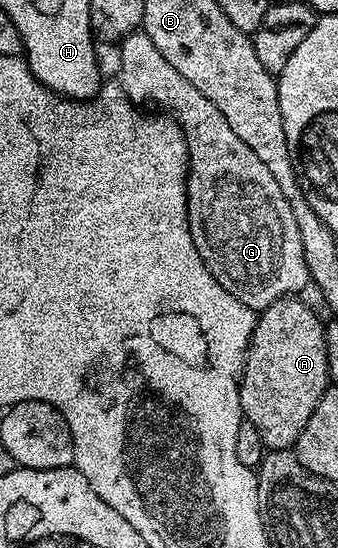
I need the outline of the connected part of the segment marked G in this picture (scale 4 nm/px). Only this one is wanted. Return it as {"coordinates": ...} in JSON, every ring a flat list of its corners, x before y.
{"coordinates":[[134,33,128,35,126,39,120,40,119,47,121,47,121,79,119,78,119,86,125,91,126,97,132,103,138,105,150,103,153,106,150,108,160,109,162,112,168,113,176,119,185,135,187,149,189,150,189,184,187,187,189,228,191,229,191,237,195,241,195,249,199,249,199,257,203,257,203,265,207,265,207,269,213,274,215,281,219,281,219,285,223,285,223,289,227,289,227,293,231,293,231,297,239,297,239,301,243,301,243,305,247,305,252,311,258,313,270,307,275,301,296,296,301,293,305,286,308,288,311,280,307,269,307,261,303,257,303,241,299,233,299,225,295,225,295,213,291,209,287,197,283,197,283,189,279,189,279,181,275,181,271,169,267,169,267,165,263,165,263,161,259,161,259,157,255,157,255,153,251,153,251,149,247,149,243,137,239,137,232,131,231,125,227,125,223,113,219,113,219,109,215,109,215,105,211,105,211,101,207,101,207,97,203,97,203,93,199,93,199,89,195,89,195,85,191,85,191,81,187,81,187,77,183,77,183,73,179,73,179,69,175,69,175,65,171,65,171,61,167,61,167,57,163,57,163,53,159,53,159,49,155,49,151,37,147,37,143,33]]}

